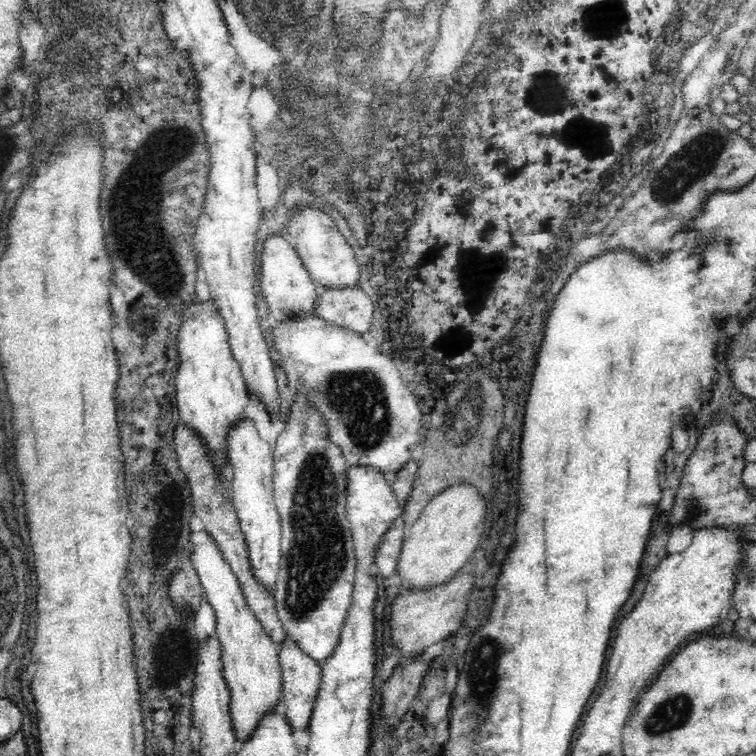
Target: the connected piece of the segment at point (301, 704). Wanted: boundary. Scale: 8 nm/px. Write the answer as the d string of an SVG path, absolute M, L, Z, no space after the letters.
M288 637L279 644L278 660L281 666L282 684L282 705L286 705L286 719L290 723L292 730L309 728L309 720L313 711L314 703L317 699L319 684L321 681L321 665L312 660L308 654L304 653L295 642Z

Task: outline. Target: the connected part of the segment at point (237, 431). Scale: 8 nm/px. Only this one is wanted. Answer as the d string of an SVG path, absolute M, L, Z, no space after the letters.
M242 417L233 429L229 430L229 458L230 458L230 484L231 502L235 507L240 528L245 536L249 561L255 579L270 591L275 591L275 583L278 578L279 566L281 562L281 521L277 512L277 506L273 495L274 462L273 450L266 440L260 438L260 434L251 419Z

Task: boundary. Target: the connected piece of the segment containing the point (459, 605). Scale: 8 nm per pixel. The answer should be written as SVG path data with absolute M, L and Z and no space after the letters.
M458 572L446 582L437 586L424 588L422 591L406 590L402 596L391 604L387 620L391 644L399 648L399 658L412 658L420 655L425 648L449 638L461 626L466 616L466 596L472 592L474 574Z

